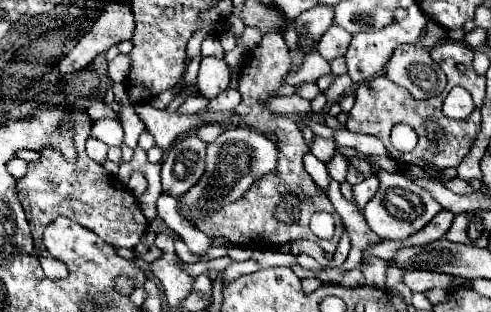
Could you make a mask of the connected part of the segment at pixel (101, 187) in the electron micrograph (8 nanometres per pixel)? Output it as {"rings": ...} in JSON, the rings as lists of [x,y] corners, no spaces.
{"rings":[[[76,113],[74,127],[76,127],[74,145],[78,151],[78,161],[70,163],[56,149],[44,147],[44,151],[40,153],[42,155],[40,161],[30,163],[28,173],[22,179],[18,179],[18,185],[16,185],[20,203],[32,227],[32,237],[38,251],[40,265],[50,279],[64,279],[68,275],[66,265],[50,257],[50,253],[46,251],[42,243],[43,230],[56,217],[70,217],[78,221],[80,225],[88,225],[88,229],[94,231],[98,237],[104,237],[108,245],[114,245],[114,247],[118,245],[126,249],[132,249],[132,211],[134,211],[134,221],[142,223],[144,219],[138,205],[132,203],[132,195],[128,191],[122,191],[122,185],[114,181],[114,175],[108,175],[104,167],[90,159],[84,151],[84,145],[88,139],[88,115]]]}

